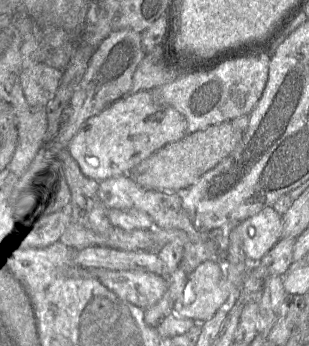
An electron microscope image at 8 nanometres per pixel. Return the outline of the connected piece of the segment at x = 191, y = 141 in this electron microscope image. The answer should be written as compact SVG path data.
M222 122L201 131L186 134L182 139L154 152L126 175L145 189L180 193L227 157L238 145L243 133L231 122Z

